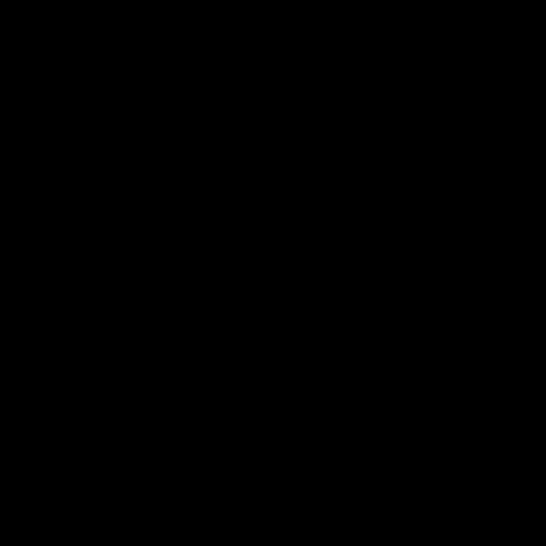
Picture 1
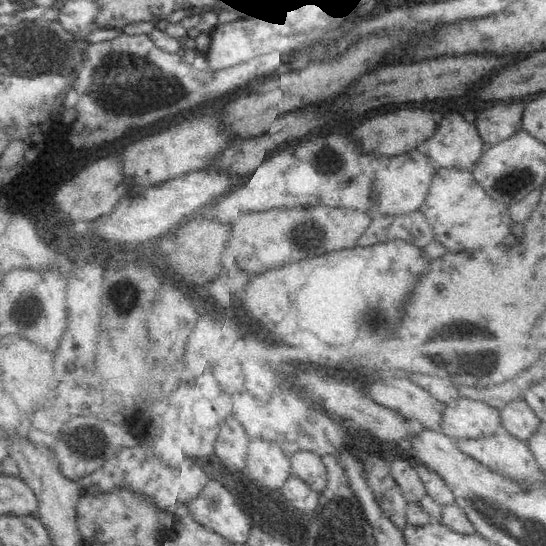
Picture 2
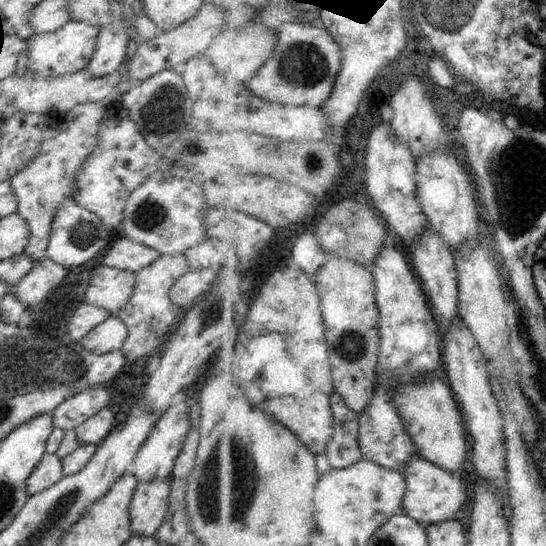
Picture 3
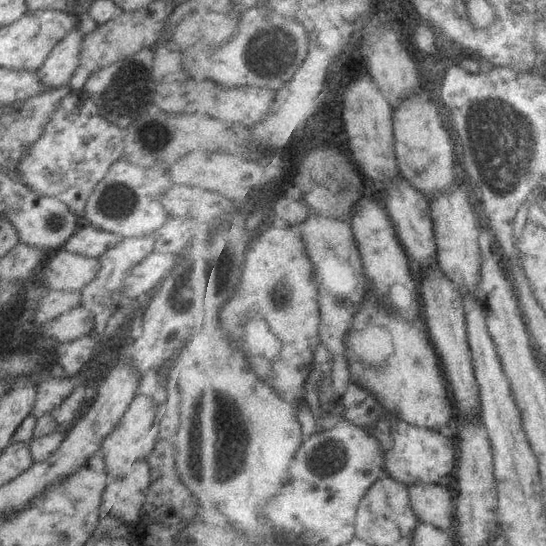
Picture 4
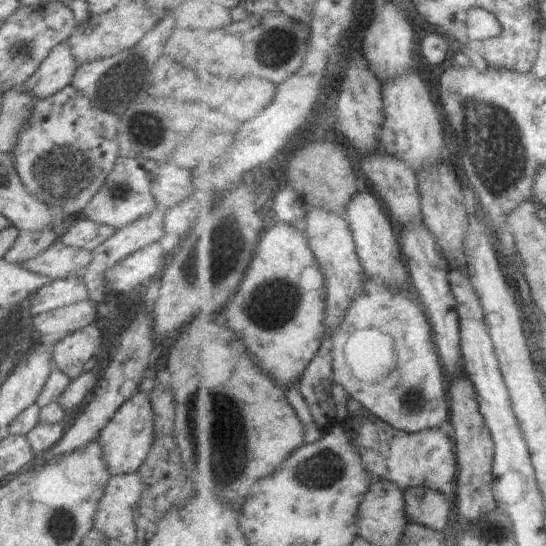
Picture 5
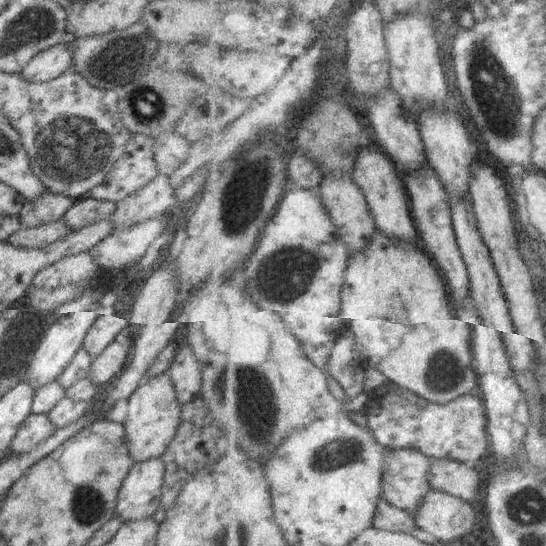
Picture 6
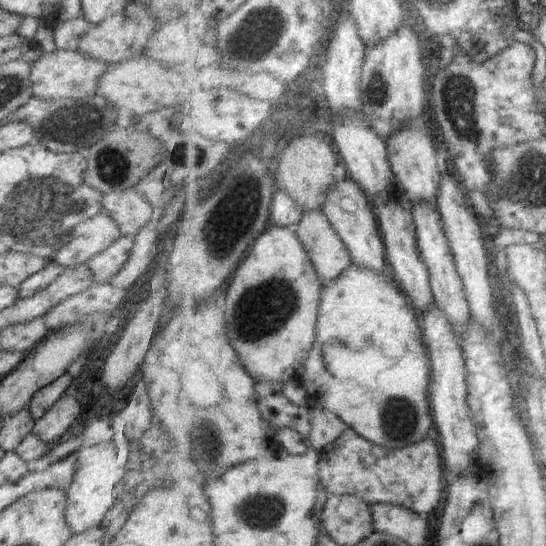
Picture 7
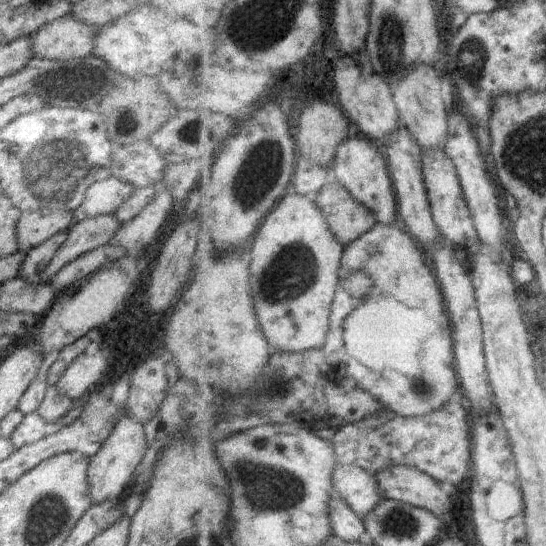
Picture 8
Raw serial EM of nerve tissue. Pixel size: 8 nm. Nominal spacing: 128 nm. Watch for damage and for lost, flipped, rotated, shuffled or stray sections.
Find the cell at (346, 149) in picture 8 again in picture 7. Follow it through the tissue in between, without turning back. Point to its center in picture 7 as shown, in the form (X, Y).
(347, 206)

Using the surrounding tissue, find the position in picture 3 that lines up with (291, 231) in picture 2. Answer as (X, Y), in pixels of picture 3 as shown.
(350, 331)

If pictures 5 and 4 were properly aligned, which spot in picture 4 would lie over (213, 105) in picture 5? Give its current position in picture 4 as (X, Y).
(208, 113)

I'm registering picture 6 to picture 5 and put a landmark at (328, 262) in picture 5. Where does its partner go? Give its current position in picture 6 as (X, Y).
(339, 236)

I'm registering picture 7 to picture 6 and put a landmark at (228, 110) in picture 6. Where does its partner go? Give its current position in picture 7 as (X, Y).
(205, 155)

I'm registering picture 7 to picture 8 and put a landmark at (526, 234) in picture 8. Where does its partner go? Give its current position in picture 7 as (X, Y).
(510, 263)

